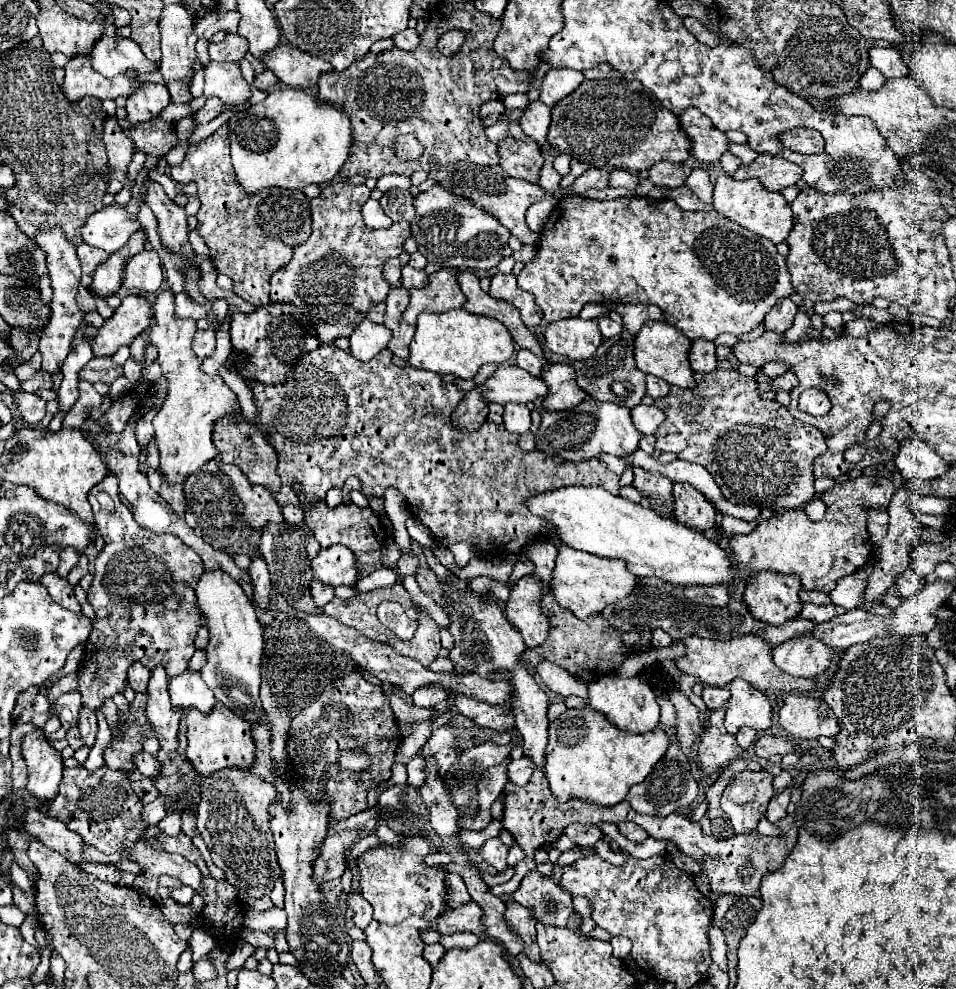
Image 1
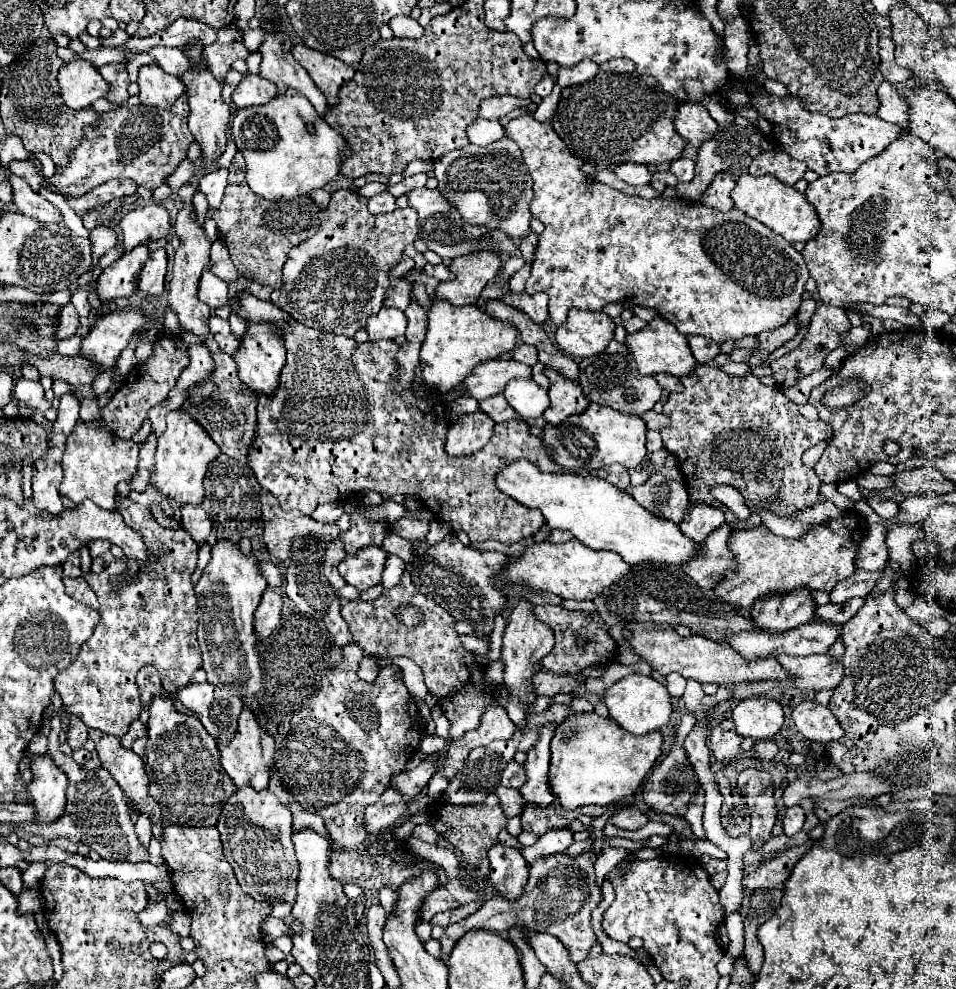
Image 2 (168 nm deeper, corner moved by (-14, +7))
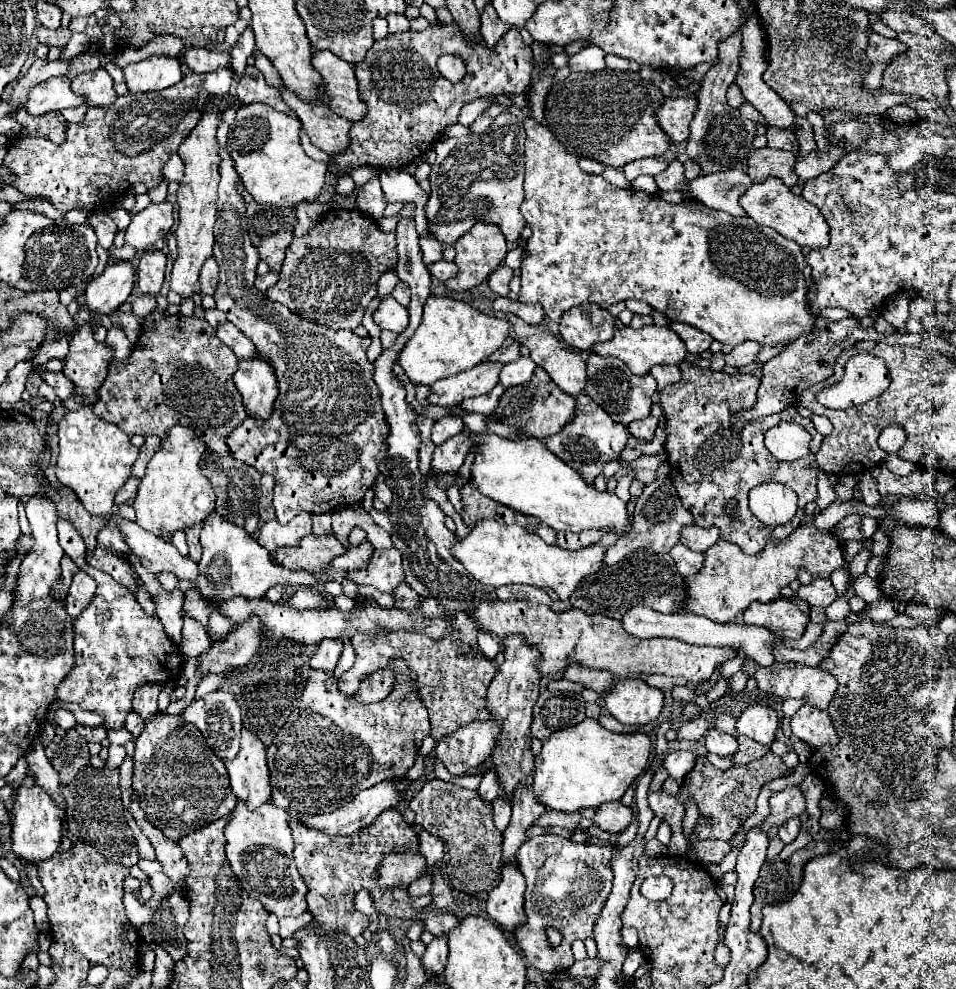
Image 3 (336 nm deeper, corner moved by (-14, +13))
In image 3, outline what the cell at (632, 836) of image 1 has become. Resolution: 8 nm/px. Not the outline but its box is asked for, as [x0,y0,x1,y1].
[594,801,634,835]

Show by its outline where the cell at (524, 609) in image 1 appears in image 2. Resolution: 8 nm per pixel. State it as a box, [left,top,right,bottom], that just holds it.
[500,601,554,729]

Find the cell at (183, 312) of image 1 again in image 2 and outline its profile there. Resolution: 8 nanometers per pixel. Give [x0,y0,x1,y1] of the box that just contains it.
[198,269,228,309]

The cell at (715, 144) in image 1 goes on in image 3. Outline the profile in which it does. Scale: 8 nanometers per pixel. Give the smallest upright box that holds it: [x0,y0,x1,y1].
[656,97,698,141]

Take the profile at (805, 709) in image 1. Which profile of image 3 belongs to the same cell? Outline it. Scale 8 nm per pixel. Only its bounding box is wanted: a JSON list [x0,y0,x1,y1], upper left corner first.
[790,705,838,747]

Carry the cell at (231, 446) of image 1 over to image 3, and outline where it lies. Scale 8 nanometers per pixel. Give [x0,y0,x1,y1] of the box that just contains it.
[94,309,248,455]

